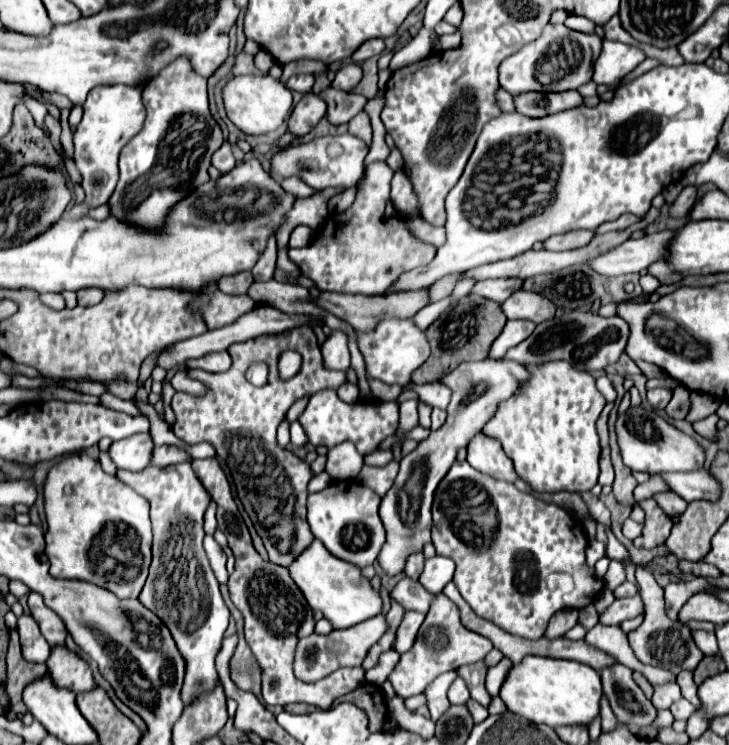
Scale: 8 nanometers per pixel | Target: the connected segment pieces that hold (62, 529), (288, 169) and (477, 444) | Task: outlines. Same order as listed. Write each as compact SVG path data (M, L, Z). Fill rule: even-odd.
M86 454L68 456L56 464L44 484L46 496L46 552L50 558L50 574L54 578L86 580L96 586L104 586L110 592L116 592L120 598L136 598L148 577L148 566L152 560L152 522L150 522L150 504L140 494L124 486L116 476L108 476L98 460L92 460ZM124 522L136 538L136 556L142 556L140 572L134 580L108 580L90 558L94 538L108 524Z
M352 134L342 136L322 136L308 144L298 144L286 150L280 150L272 158L272 176L284 180L288 176L300 176L310 188L324 190L324 188L354 188L362 178L366 166L368 144Z
M478 432L472 438L472 444L468 444L468 464L482 474L488 474L492 478L498 478L510 484L518 480L514 464L504 454L498 440L492 440L482 432Z

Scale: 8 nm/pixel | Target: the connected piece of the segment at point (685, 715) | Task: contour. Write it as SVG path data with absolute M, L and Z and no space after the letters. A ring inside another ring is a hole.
M680 698L678 702L674 702L674 704L670 706L670 712L674 714L674 718L676 718L676 720L688 720L688 718L696 712L696 708L694 708L688 700Z

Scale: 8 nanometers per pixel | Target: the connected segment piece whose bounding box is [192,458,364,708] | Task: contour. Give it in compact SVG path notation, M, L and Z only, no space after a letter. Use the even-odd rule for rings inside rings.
M206 458L206 460L194 460L192 468L204 488L214 496L218 504L218 528L226 534L228 546L232 548L236 556L236 566L234 572L230 574L228 580L228 590L234 606L242 612L244 616L244 632L246 632L246 642L250 650L254 652L260 668L262 668L262 696L266 704L276 704L276 706L286 706L292 702L306 702L314 704L320 708L330 708L332 702L338 696L344 696L352 690L356 690L364 682L364 670L362 668L340 668L332 676L326 676L318 682L306 684L294 674L294 654L300 638L306 638L314 632L314 616L312 608L306 602L304 594L292 580L288 568L276 566L272 562L264 562L262 556L256 552L250 532L238 512L238 506L232 498L230 482L226 478L226 472L222 470L220 462L216 458ZM272 680L276 680L276 688L272 688Z

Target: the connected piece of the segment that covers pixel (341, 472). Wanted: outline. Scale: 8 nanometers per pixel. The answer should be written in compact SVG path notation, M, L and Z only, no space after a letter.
M342 442L328 452L326 472L332 476L332 480L352 480L358 476L362 466L364 456L356 450L352 442Z

